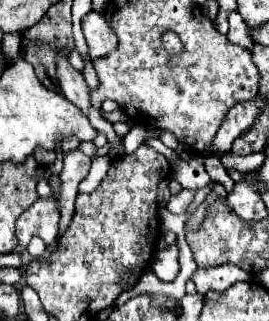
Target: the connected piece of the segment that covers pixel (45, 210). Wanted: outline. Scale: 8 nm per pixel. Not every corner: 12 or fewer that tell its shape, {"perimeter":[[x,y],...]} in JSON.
{"perimeter":[[38,199],[16,221],[20,247],[56,243],[58,199]]}

